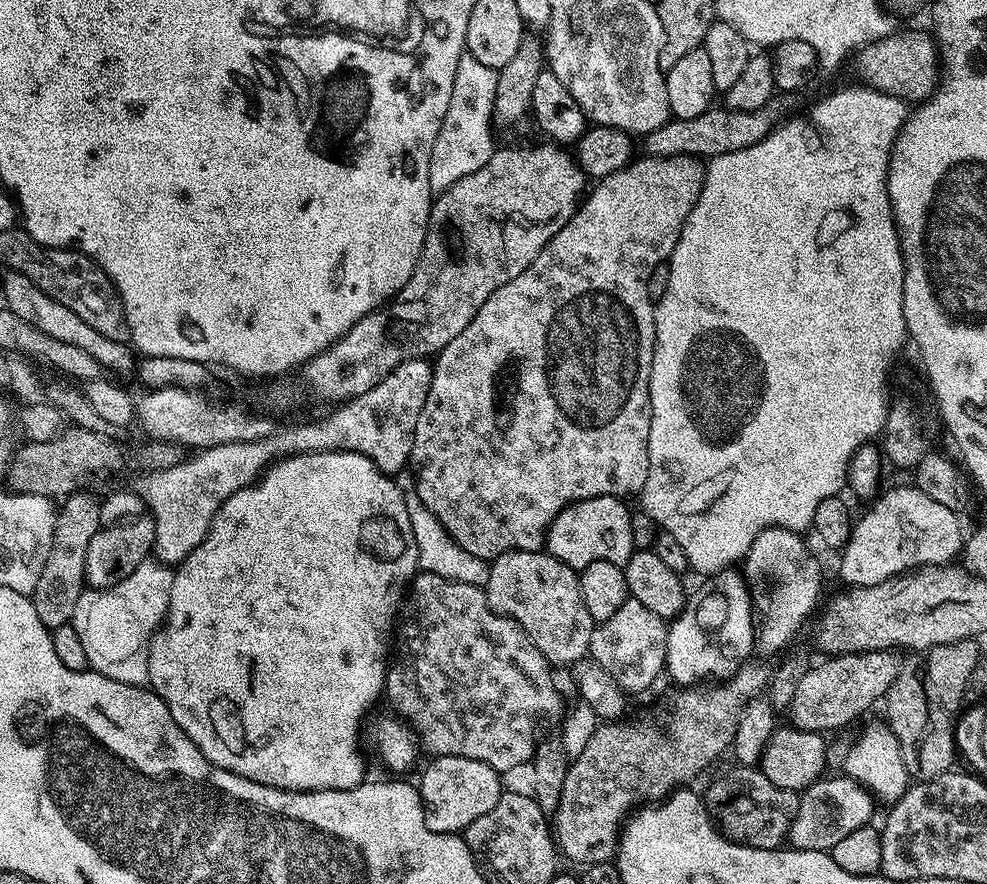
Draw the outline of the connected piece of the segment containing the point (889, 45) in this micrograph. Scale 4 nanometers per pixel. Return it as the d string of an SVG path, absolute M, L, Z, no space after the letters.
M897 31L884 40L875 40L855 53L856 72L869 88L877 88L905 102L929 100L942 79L942 65L938 45L924 32Z

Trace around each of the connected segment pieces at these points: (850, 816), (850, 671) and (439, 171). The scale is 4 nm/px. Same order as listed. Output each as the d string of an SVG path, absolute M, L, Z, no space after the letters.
M839 775L836 778L823 777L801 793L799 810L789 832L791 847L828 852L839 839L846 838L852 830L865 827L871 821L876 802L870 791L853 778Z
M892 650L882 652L846 652L833 655L825 664L809 667L794 690L794 702L790 702L786 716L791 727L821 734L844 728L851 720L868 712L876 703L887 697L894 678L898 678L901 657Z
M467 54L461 56L454 74L454 90L450 94L450 106L446 106L446 118L438 130L434 150L430 158L430 186L433 193L445 192L450 186L486 166L492 156L492 111L497 69L482 66L478 58Z

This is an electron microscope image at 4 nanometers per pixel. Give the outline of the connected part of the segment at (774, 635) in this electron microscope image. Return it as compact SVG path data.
M767 528L758 534L758 538L754 538L748 555L742 561L742 575L752 594L752 606L758 617L754 648L764 656L782 651L795 638L804 619L812 611L817 611L820 564L808 553L804 538L801 533L788 528Z

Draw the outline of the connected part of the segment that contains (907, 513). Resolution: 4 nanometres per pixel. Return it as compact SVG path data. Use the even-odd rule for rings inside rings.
M915 486L881 491L871 501L872 509L855 521L852 536L842 550L840 576L845 585L869 588L892 576L925 568L927 564L955 561L962 552L961 517L946 506L934 502ZM956 556L956 557L955 557Z

